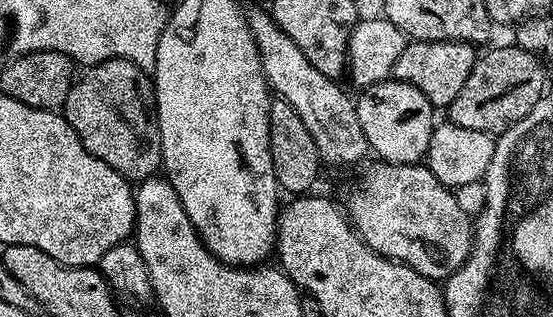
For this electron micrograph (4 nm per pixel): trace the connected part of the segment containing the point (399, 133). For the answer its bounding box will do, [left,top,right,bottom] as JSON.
[355,78,437,167]

